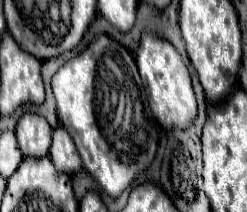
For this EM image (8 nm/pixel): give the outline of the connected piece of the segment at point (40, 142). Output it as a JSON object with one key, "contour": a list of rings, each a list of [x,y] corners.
{"contour":[[[26,113],[16,125],[16,139],[24,157],[46,157],[52,141],[52,129],[44,117]]]}

